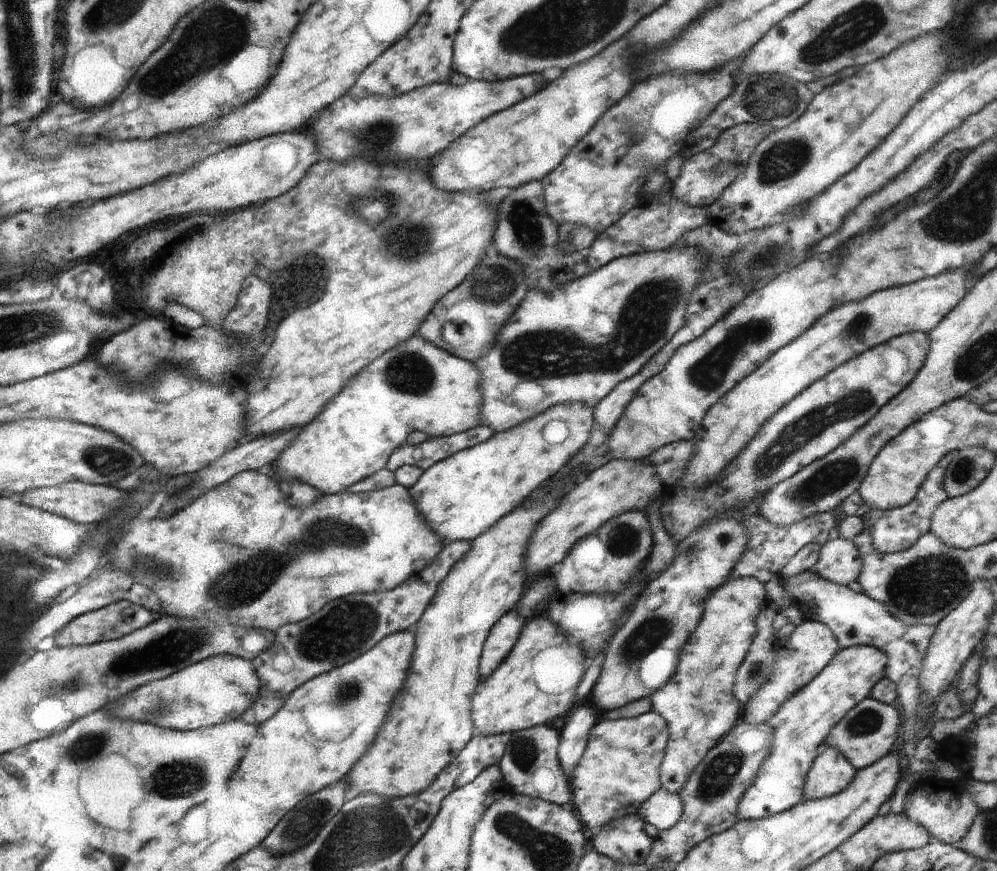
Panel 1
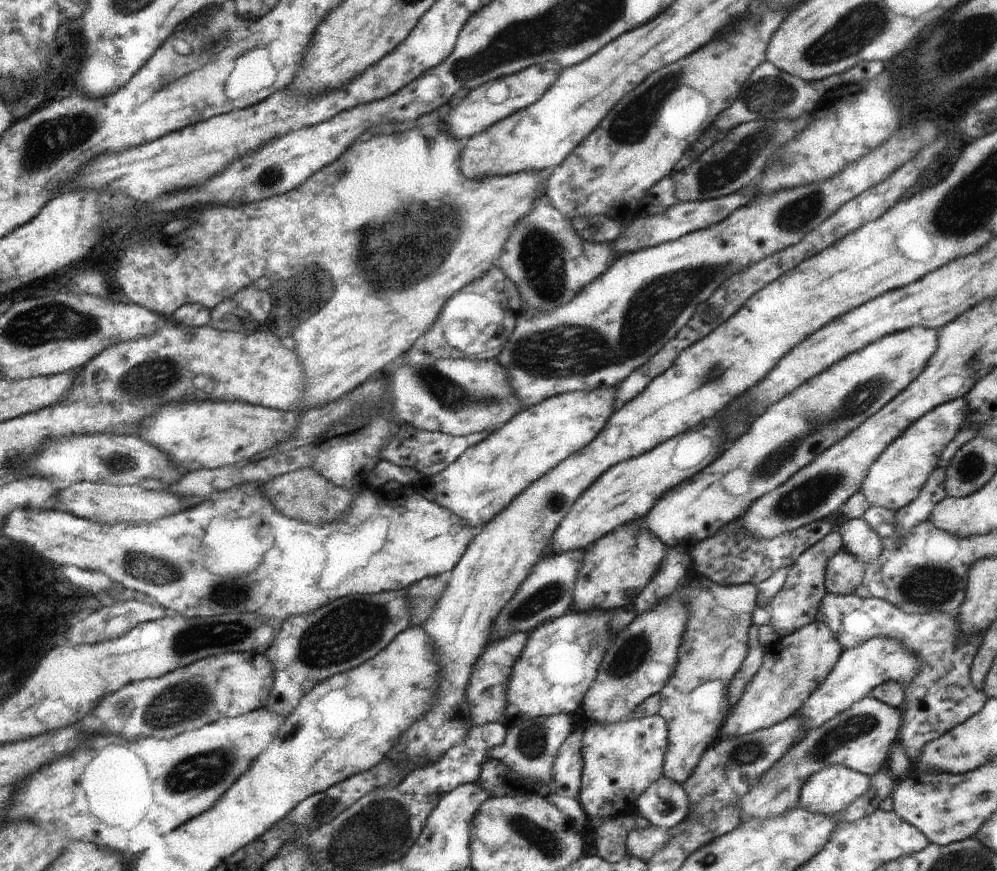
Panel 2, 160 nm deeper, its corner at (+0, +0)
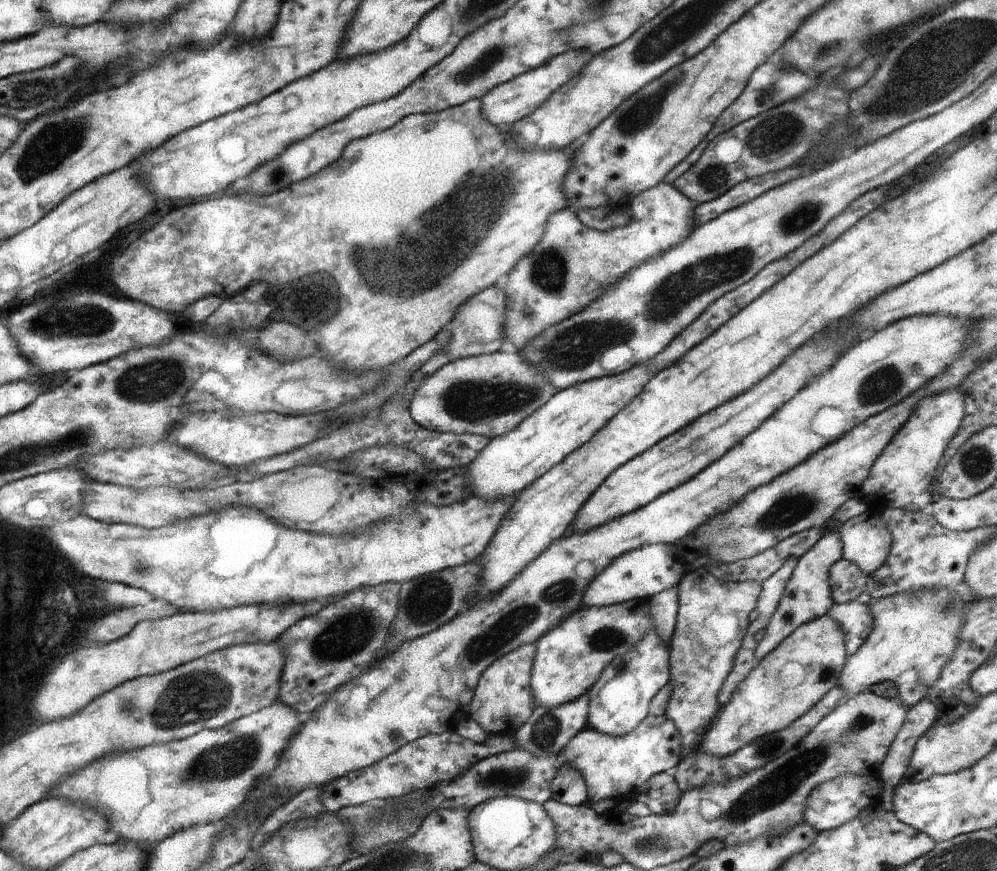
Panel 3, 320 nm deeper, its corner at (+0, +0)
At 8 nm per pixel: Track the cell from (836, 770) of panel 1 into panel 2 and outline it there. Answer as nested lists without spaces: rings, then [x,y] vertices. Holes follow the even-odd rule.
[[[828,764],[804,782],[800,788],[798,806],[830,818],[840,818],[842,808],[864,796],[868,788],[868,775],[842,764]]]

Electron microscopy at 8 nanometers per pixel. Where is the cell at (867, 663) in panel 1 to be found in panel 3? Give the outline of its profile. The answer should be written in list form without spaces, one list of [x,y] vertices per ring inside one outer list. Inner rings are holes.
[[[966,581],[959,582],[958,586],[903,592],[871,600],[866,606],[873,620],[872,630],[865,643],[853,655],[847,655],[838,687],[842,687],[849,696],[853,696],[873,684],[888,681],[896,684],[901,701],[908,708],[920,702],[928,696],[929,688],[940,678],[940,673],[959,645],[966,613],[978,600],[980,598],[977,598],[977,594]]]

